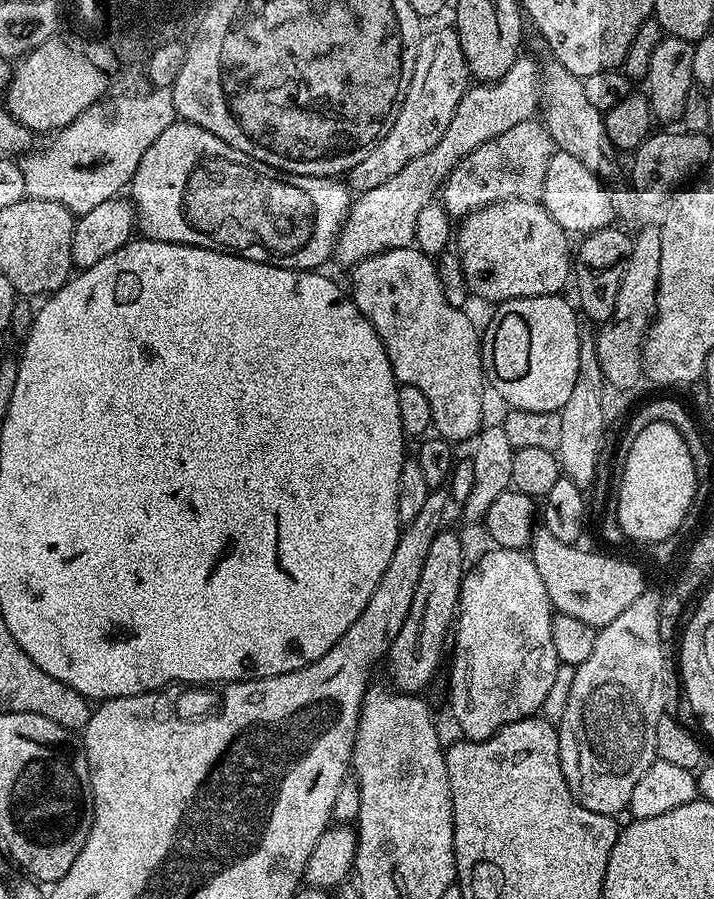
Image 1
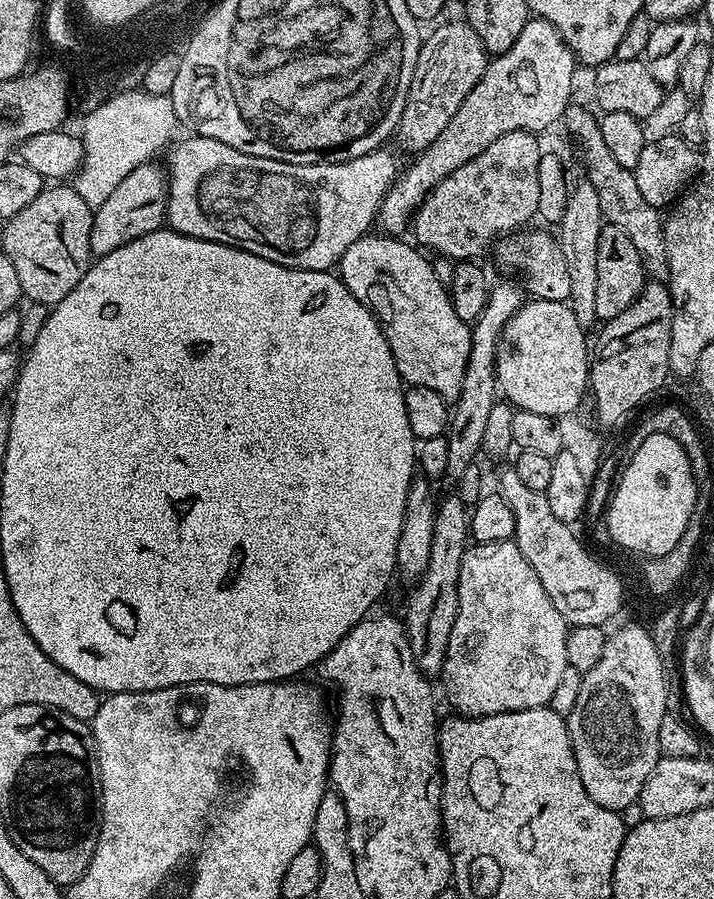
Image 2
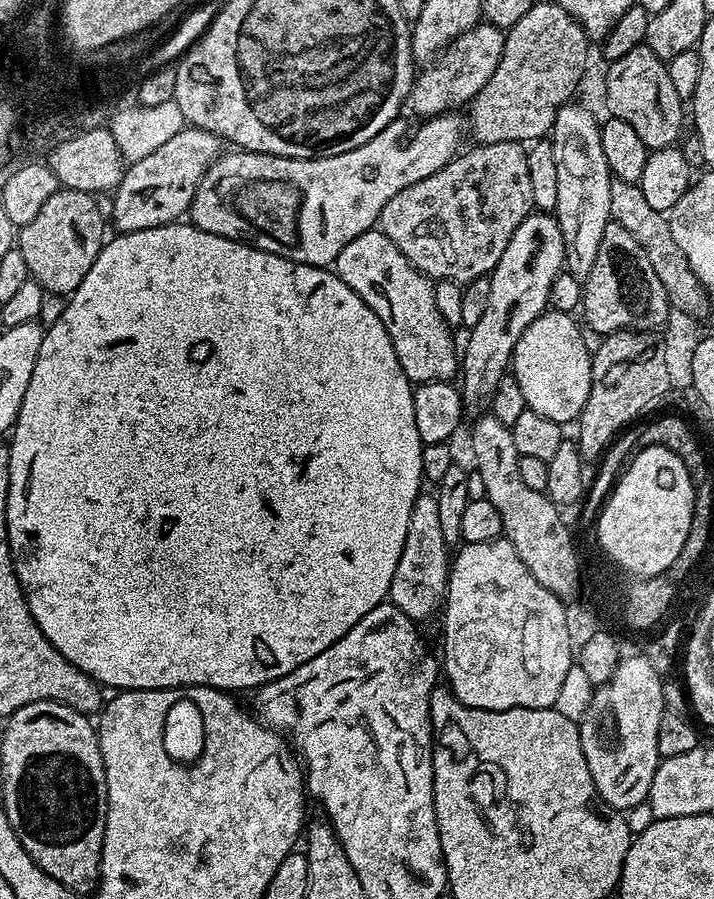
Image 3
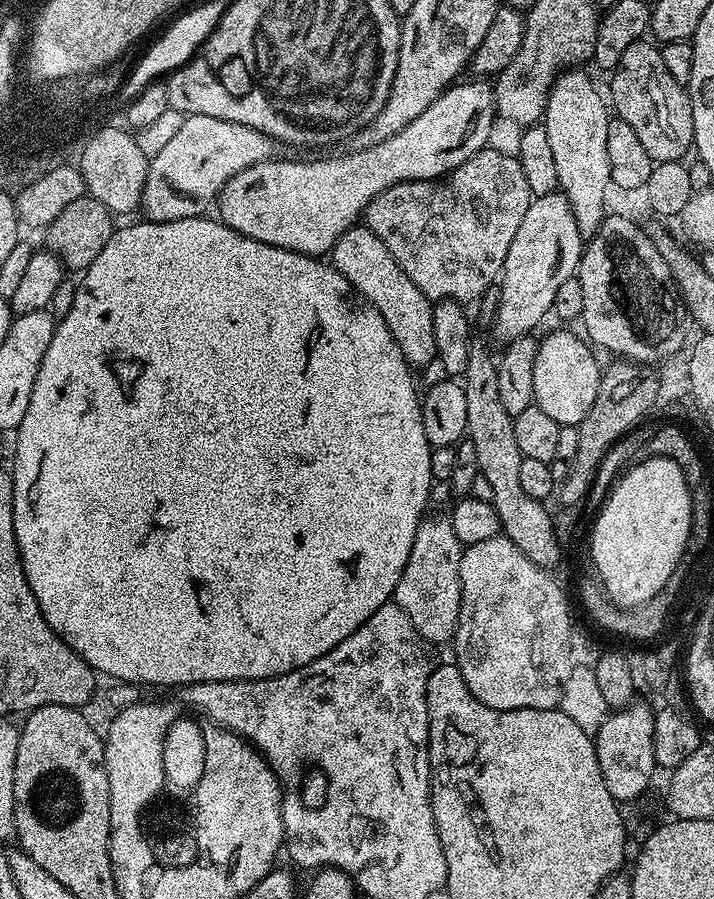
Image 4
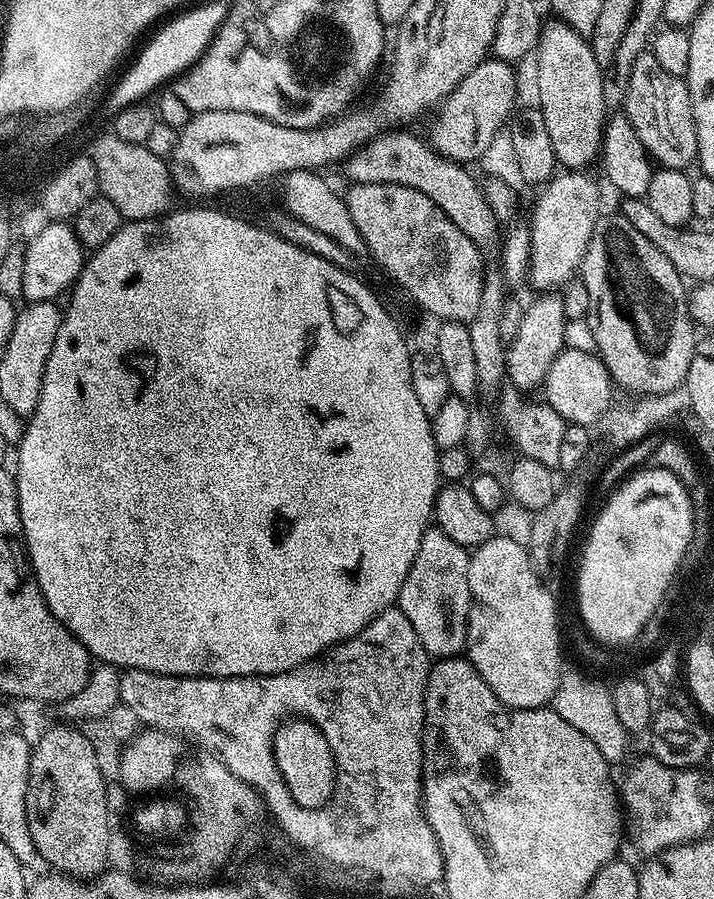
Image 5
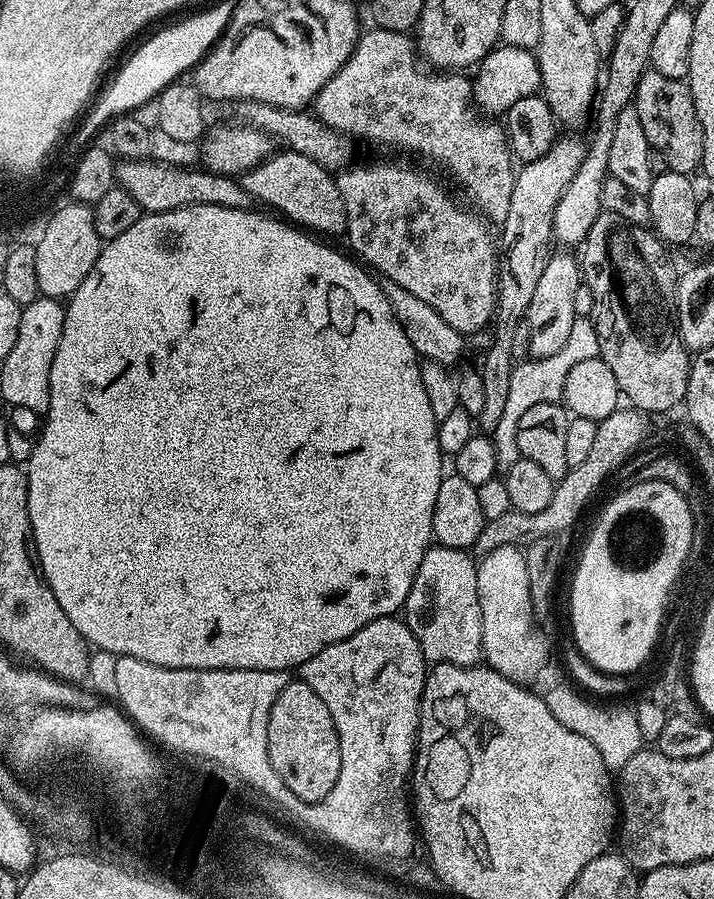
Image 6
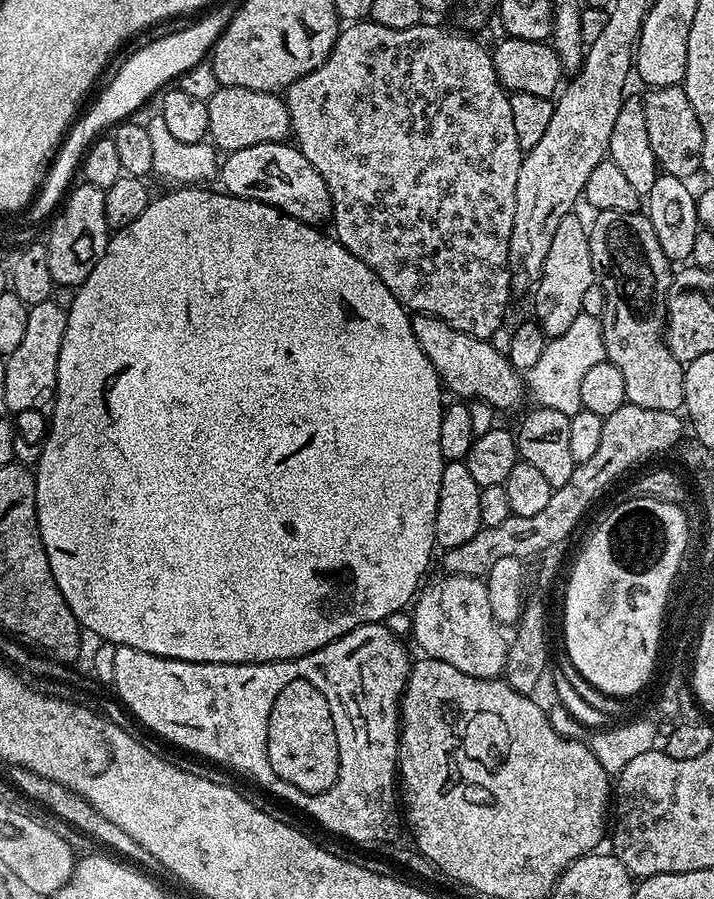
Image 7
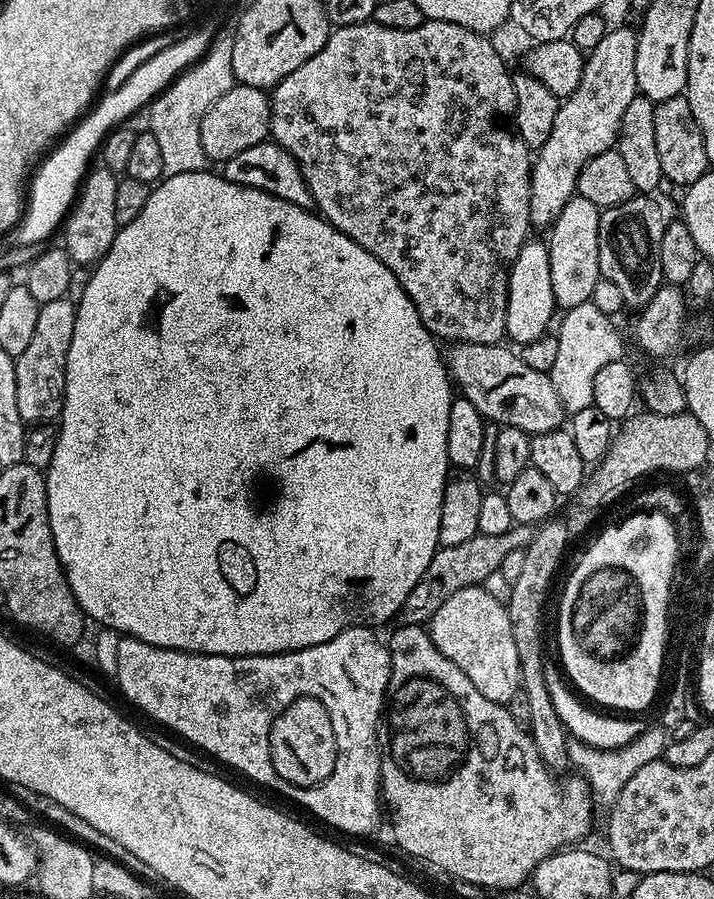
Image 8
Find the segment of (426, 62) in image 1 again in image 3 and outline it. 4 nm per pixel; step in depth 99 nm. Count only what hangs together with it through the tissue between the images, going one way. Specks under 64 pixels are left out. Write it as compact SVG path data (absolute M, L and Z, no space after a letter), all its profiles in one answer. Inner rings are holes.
M481 22L475 28L466 30L454 42L423 69L424 72L415 77L410 93L410 108L420 118L442 116L455 113L456 108L463 109L471 105L472 100L490 82L490 74L498 70L498 62L502 58L505 33L498 26ZM464 104L464 105L463 105Z

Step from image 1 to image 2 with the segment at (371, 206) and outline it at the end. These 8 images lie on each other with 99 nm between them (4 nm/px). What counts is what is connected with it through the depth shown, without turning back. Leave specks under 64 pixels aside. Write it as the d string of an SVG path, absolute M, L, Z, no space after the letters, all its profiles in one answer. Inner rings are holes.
M530 18L526 26L522 26L522 34L514 38L514 46L510 50L493 55L488 61L488 69L482 78L466 94L462 106L454 118L430 142L430 146L415 157L416 160L408 169L401 171L393 180L384 196L384 203L378 213L379 223L384 223L383 231L388 234L404 234L419 208L429 194L450 174L458 170L458 166L466 166L470 158L482 154L490 142L498 142L502 134L521 130L540 134L543 128L551 124L559 125L564 119L564 112L570 107L568 100L572 96L572 83L576 80L578 61L568 44L558 34L558 30L548 21Z

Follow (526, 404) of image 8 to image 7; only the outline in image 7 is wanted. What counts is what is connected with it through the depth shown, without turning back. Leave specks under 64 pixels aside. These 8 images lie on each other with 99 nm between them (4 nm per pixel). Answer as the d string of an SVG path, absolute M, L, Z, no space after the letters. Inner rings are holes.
M423 314L412 316L412 329L414 338L418 338L418 346L422 346L422 354L430 358L430 366L434 366L440 375L441 385L456 395L453 397L468 402L481 400L497 410L516 408L526 400L525 377L501 349L499 352L492 345L491 339L483 340L474 338L474 334L462 334L462 330L454 330L454 326L442 322L442 318Z

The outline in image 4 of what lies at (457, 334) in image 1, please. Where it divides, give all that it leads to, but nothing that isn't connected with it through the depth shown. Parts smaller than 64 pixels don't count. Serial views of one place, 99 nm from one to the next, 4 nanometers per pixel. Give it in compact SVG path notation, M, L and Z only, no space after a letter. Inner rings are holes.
M354 226L350 230L346 230L340 235L338 242L331 250L330 263L336 271L352 283L353 288L368 303L375 306L378 314L382 314L386 326L390 326L390 334L394 334L394 342L398 342L398 350L402 350L409 365L428 364L436 360L434 318L432 317L433 301L429 300L426 294L422 294L422 290L418 290L418 286L414 286L414 282L410 282L410 278L406 278L402 266L398 266L398 262L394 262L390 250L386 250L386 246L382 242L382 238L378 238L378 234L374 234L372 229L367 226Z

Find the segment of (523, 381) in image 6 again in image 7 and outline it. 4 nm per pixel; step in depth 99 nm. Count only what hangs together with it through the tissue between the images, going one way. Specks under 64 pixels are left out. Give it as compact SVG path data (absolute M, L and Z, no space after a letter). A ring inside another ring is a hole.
M581 313L578 318L574 320L573 325L566 330L566 333L547 341L542 355L540 355L540 359L538 359L535 366L525 371L524 377L527 393L531 399L533 397L536 400L534 402L539 407L555 409L567 416L573 416L582 409L581 388L583 378L585 378L587 371L590 370L591 367L603 363L605 358L604 330L601 319L594 315Z

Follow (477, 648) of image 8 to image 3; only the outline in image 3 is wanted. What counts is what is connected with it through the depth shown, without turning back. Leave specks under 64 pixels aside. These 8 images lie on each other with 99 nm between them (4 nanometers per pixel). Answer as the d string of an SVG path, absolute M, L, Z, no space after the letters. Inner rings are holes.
M422 494L410 510L410 526L406 526L406 546L402 546L402 558L398 558L398 570L390 582L388 600L413 622L428 620L441 611L444 596L448 593L450 545L442 534L435 495Z

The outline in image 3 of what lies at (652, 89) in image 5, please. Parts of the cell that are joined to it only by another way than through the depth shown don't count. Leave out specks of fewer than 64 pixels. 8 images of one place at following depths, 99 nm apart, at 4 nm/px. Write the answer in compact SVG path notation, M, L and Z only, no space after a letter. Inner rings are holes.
M643 43L630 50L630 54L622 54L622 58L611 61L607 67L608 73L604 76L604 100L612 111L609 113L615 119L629 124L649 150L673 147L681 139L680 131L684 128L684 120L686 124L686 104L678 98L674 85L670 83L670 74L665 60L658 58L658 54L654 54L654 50L650 50L648 45Z

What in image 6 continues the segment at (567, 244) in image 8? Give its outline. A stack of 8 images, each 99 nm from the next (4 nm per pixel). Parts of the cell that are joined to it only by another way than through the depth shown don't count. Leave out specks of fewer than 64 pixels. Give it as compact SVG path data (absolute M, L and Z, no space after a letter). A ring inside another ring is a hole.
M568 250L549 255L546 270L542 270L542 278L538 278L538 287L534 289L534 298L528 307L526 321L529 326L529 353L533 357L558 354L558 350L566 345L570 330L577 318L574 310L574 290L582 282L582 269L579 259Z

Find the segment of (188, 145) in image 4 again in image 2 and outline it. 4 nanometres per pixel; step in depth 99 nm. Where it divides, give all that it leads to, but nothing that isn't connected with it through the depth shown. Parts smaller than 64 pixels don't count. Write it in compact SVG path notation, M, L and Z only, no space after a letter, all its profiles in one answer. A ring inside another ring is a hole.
M149 162L138 166L98 206L92 213L92 229L90 230L90 246L93 257L99 258L118 250L118 246L126 246L126 242L134 242L134 238L142 238L146 234L156 232L165 227L168 211L168 190L166 176L163 171L155 168L155 163Z

